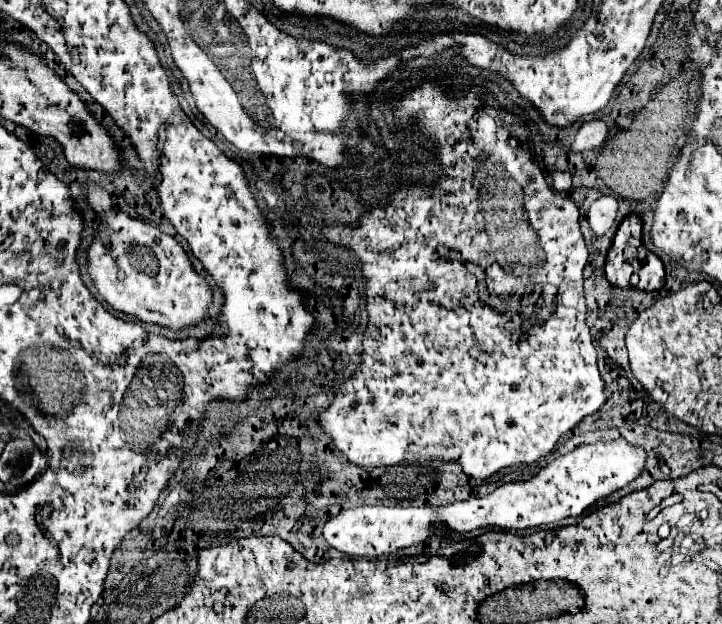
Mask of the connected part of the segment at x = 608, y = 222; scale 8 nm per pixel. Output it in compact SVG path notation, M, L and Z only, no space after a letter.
M602 195L591 204L589 211L587 211L589 227L597 235L605 235L609 231L609 227L613 225L617 211L617 199L612 195Z

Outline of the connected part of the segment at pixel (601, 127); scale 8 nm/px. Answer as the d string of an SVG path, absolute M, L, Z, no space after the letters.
M599 119L587 121L579 127L579 131L571 143L571 151L579 153L585 149L599 149L605 143L607 135L609 135L609 127L603 121L599 121Z

